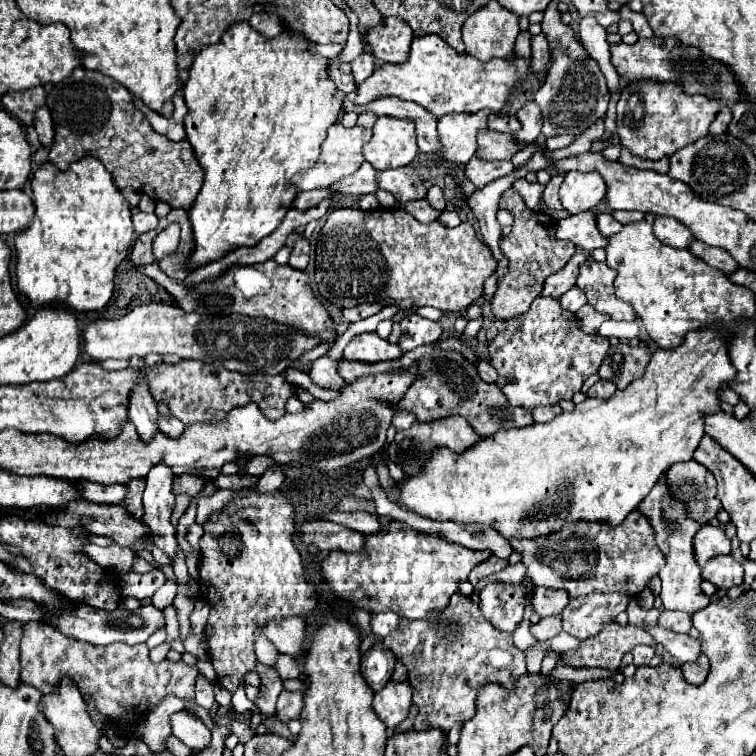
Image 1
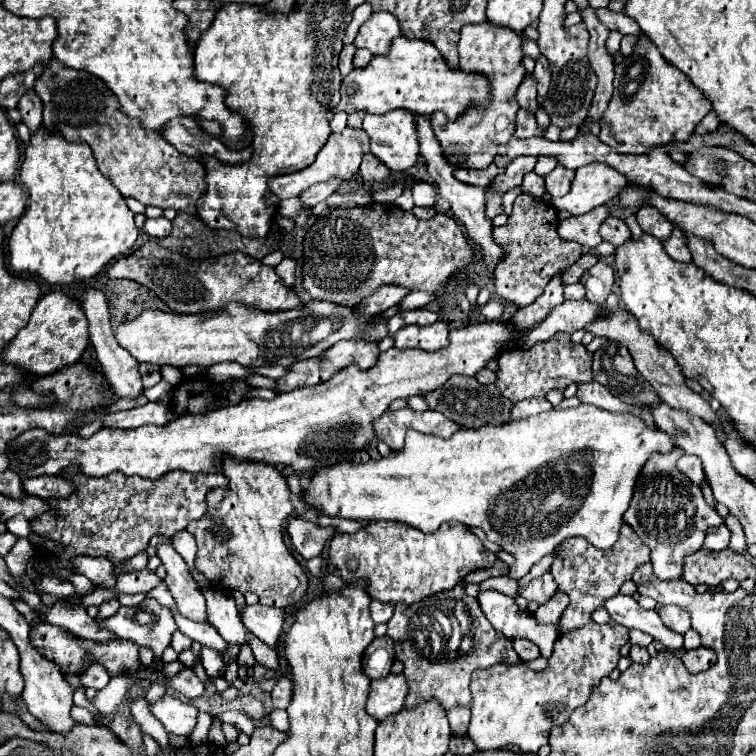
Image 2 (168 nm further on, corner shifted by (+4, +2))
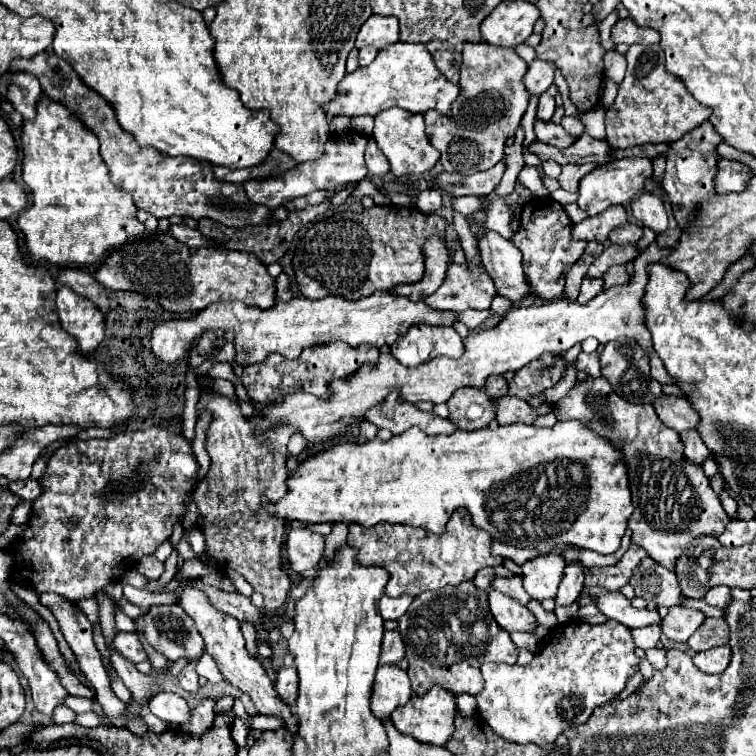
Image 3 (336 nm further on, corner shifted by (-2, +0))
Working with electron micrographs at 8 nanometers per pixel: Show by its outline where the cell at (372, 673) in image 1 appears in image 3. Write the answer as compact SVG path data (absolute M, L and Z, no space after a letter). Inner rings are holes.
M398 630L384 632L380 664L398 664L402 658L404 658L404 642L402 642Z

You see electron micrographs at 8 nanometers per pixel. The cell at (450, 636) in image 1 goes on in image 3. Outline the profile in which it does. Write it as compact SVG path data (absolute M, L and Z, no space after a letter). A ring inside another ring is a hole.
M460 582L458 586L446 586L438 592L424 592L414 598L404 616L398 618L398 632L406 644L406 658L410 662L408 676L416 696L424 696L432 686L442 686L454 696L462 692L476 696L482 690L480 666L484 662L506 662L516 664L518 648L506 630L500 630L488 610L488 594L478 590L472 582Z

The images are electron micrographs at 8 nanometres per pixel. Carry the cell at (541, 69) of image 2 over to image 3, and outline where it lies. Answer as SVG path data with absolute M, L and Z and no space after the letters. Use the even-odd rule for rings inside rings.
M552 84L542 96L540 96L540 104L538 104L538 116L536 118L544 118L544 120L550 120L552 114L554 114L554 98L558 94L558 86Z

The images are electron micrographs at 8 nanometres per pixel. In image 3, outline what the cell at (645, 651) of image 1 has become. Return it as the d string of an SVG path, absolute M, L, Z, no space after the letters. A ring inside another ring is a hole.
M652 648L646 650L646 658L648 662L654 666L654 670L662 670L666 666L666 652L662 648Z

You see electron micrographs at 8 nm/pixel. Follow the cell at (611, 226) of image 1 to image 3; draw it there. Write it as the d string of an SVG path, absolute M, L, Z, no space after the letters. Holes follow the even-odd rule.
M626 222L624 226L616 228L610 232L610 242L612 244L620 244L620 246L626 246L626 244L634 244L636 240L642 238L642 228L638 224L632 224L632 222Z

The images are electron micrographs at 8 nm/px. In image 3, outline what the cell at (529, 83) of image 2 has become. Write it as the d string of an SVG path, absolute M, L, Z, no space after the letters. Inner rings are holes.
M536 58L524 76L524 84L528 92L534 96L540 96L552 86L552 82L554 82L554 66L550 62Z

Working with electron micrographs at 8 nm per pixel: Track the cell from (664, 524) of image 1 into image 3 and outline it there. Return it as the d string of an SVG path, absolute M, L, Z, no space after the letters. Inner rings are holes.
M600 376L578 382L568 392L568 396L552 406L552 412L558 420L576 418L590 430L604 434L618 444L626 444L624 454L628 462L634 502L634 514L628 520L628 528L632 530L632 540L644 546L648 556L654 558L660 566L674 570L676 560L684 554L694 538L718 538L724 532L730 518L724 512L718 494L714 494L710 480L702 472L702 466L684 462L684 444L680 434L662 426L654 406L626 402L612 390L610 382Z

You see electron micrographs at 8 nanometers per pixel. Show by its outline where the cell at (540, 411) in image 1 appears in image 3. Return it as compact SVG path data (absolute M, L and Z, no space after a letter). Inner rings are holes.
M504 396L504 398L496 398L496 422L500 426L506 424L514 424L514 422L522 422L522 424L534 424L534 420L538 416L544 416L552 410L550 404L540 404L538 408L530 406L526 400L520 400L516 396Z

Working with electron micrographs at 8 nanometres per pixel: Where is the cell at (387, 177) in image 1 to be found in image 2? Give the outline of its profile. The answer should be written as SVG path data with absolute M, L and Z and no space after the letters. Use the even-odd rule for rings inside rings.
M370 152L362 158L362 164L360 164L360 178L366 182L366 184L380 184L384 182L386 178L390 176L390 170L376 158L372 156Z

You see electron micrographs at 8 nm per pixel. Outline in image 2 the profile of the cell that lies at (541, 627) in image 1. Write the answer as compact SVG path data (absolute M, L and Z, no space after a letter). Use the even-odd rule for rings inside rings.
M556 592L554 598L550 598L546 604L542 604L536 612L534 612L534 618L542 624L558 624L562 612L566 610L568 606L568 596L566 592Z

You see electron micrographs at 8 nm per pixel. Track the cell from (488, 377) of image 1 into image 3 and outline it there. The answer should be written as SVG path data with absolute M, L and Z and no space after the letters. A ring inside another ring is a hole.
M494 374L492 378L488 378L488 382L486 382L484 390L486 390L486 394L488 394L488 396L492 396L492 398L500 398L500 396L506 396L508 382L504 380L504 376Z

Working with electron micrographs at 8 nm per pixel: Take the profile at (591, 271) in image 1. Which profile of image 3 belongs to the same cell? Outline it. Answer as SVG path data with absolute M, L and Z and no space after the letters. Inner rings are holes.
M612 266L604 276L604 288L614 288L614 286L624 286L630 282L630 276L626 274L624 266Z

